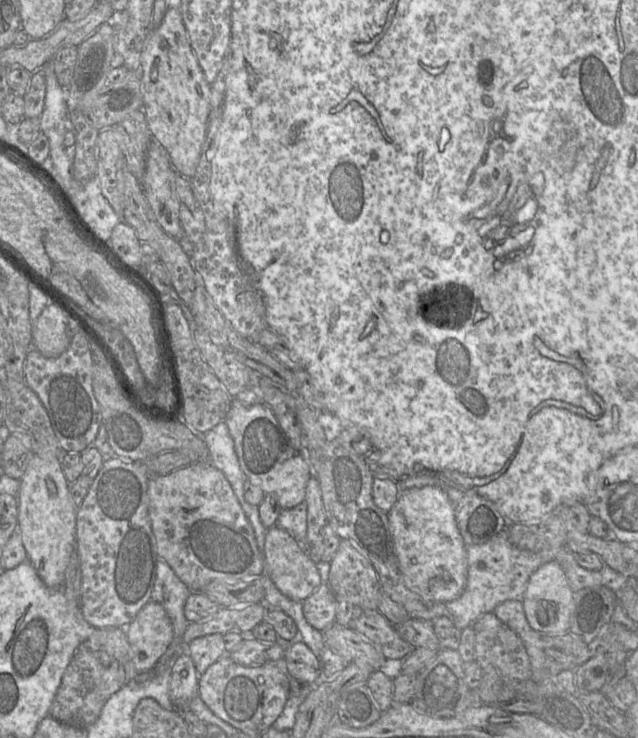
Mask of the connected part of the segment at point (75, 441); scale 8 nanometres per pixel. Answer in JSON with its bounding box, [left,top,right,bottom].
[24,318,102,453]

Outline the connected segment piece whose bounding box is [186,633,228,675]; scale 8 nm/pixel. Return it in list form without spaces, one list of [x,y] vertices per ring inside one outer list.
[[[220,633],[195,638],[188,644],[186,652],[194,661],[199,675],[203,674],[223,655],[228,654],[225,650],[223,634]]]

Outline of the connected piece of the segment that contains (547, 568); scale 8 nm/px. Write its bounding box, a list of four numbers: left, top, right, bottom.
[522,562,574,635]

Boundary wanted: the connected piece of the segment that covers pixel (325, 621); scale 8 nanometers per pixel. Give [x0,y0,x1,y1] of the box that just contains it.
[303,582,337,632]

